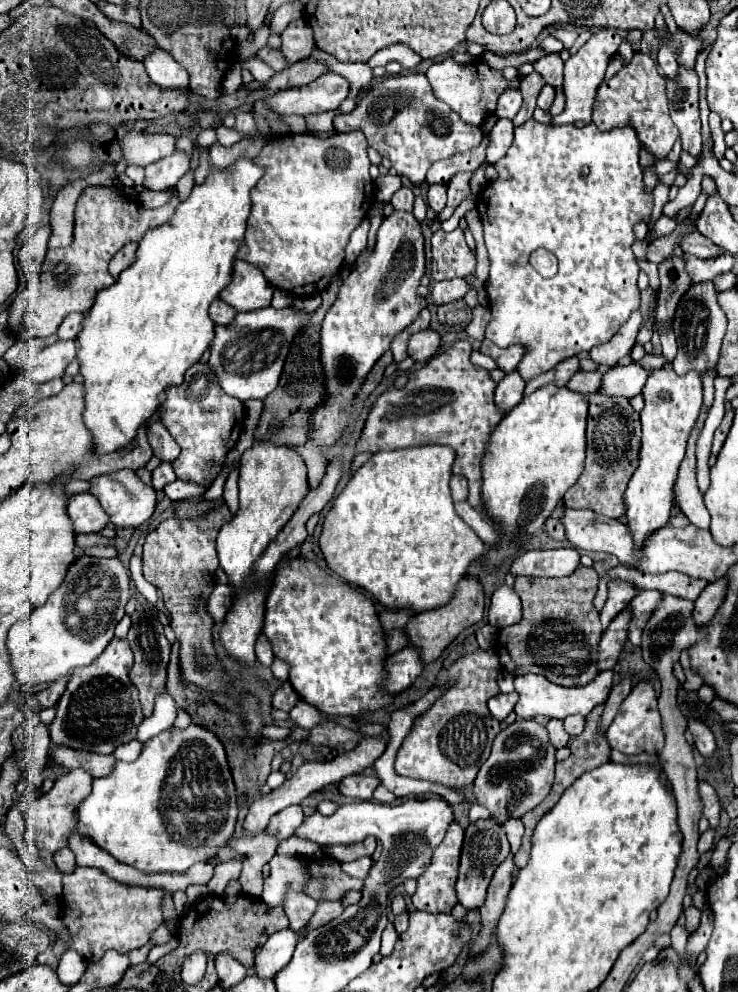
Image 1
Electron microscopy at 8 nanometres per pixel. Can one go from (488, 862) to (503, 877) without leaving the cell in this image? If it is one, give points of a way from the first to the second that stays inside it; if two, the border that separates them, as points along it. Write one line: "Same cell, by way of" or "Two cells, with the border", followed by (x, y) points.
Two cells, with the border (478, 910), (482, 908), (485, 902), (487, 889), (495, 869), (503, 863), (507, 855), (510, 855), (510, 852)

